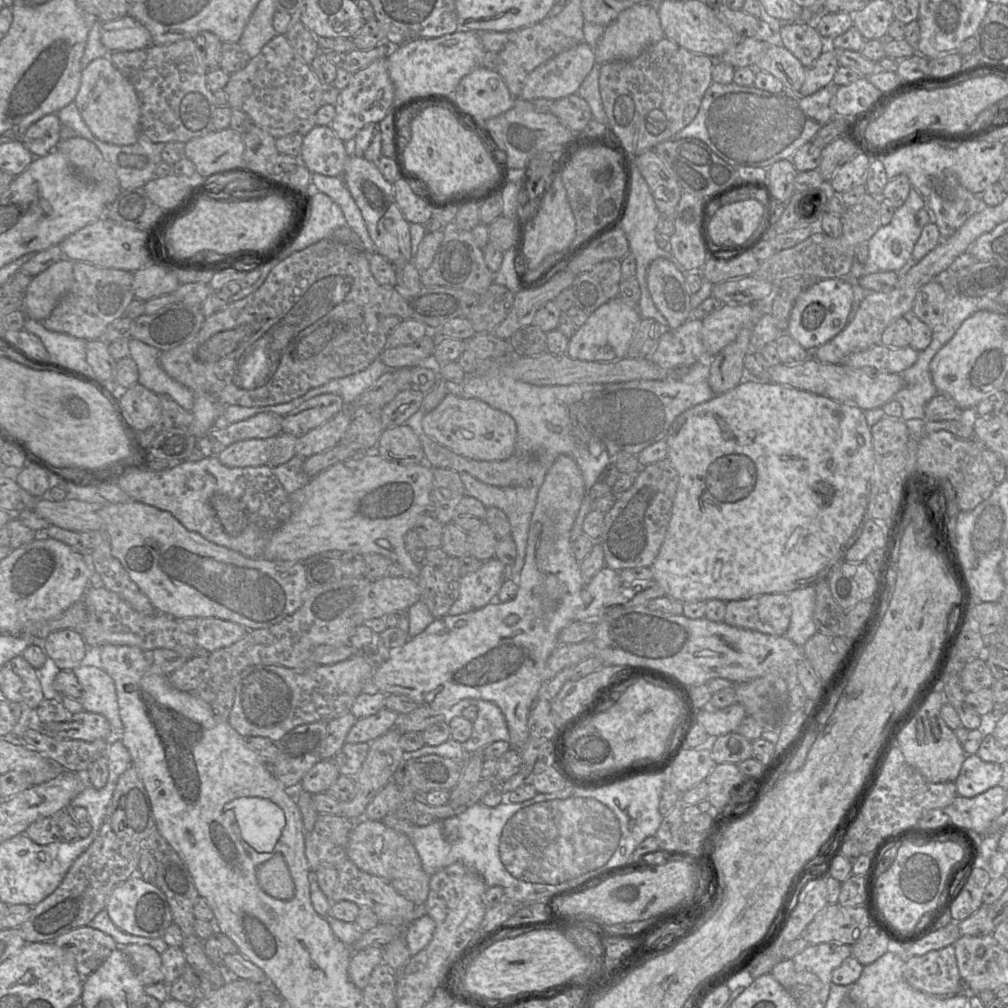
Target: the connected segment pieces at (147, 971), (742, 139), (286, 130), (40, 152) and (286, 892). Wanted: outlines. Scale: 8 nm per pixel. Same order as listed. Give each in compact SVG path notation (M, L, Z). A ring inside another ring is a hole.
M149 945L121 946L137 978L144 986L163 982L161 954Z
M713 82L703 96L696 117L670 139L697 138L734 168L768 168L777 161L791 159L800 147L810 142L816 133L835 116L832 109L835 88L838 87L830 85L810 96L803 96L799 92L785 88L780 92L769 92L753 85L740 86L733 82L729 84Z
M282 34L274 36L243 69L230 74L223 89L231 109L247 113L254 125L274 138L291 133L305 136L317 125L318 109L326 104L335 105L340 93L333 84L322 83L317 78Z
M56 113L45 115L29 126L22 143L34 157L45 156L54 150L61 140L61 127L62 124Z
M277 854L256 871L259 886L273 898L291 900L295 894L295 885L284 857Z

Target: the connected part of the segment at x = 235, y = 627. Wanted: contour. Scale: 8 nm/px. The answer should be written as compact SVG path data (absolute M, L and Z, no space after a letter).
M208 617L200 620L194 634L198 647L210 653L231 646L243 638L247 632L248 629L240 624Z

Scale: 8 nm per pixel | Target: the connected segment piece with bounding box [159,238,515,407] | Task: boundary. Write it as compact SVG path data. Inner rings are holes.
M324 238L280 261L256 291L207 316L192 340L162 351L159 363L168 376L193 393L209 394L224 405L283 404L332 379L367 368L385 349L383 320L389 315L420 321L430 330L438 330L446 321L460 317L471 322L475 333L492 333L510 312L514 295L494 282L482 293L445 286L422 285L418 290L384 286L374 279L363 244L362 248L351 248Z

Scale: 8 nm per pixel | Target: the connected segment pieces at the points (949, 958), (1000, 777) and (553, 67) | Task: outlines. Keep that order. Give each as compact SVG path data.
M954 945L907 957L903 977L912 988L940 997L965 992Z
M977 754L966 755L954 782L957 794L971 798L1006 783L1006 766L983 761Z
M583 41L554 56L530 72L524 81L519 98L523 100L547 98L556 101L570 96L578 91L595 63L594 49Z

